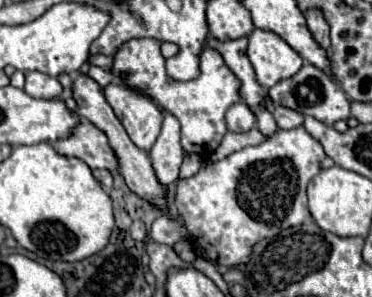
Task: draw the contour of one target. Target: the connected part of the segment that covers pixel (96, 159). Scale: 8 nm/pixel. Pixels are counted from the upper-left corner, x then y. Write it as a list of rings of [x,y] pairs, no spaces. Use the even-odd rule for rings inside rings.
[[[81,121],[71,137],[59,139],[53,143],[57,153],[65,157],[77,157],[85,161],[91,169],[109,169],[119,171],[117,157],[101,129],[97,129],[91,121]]]

